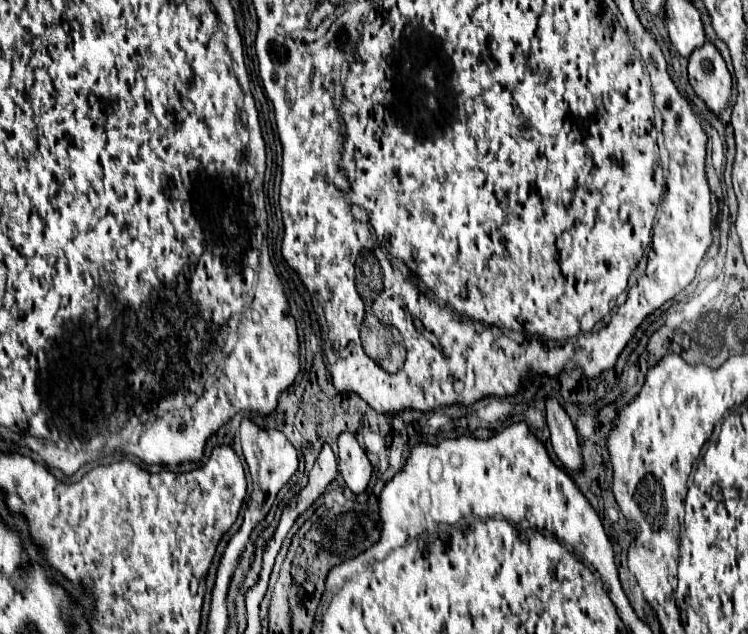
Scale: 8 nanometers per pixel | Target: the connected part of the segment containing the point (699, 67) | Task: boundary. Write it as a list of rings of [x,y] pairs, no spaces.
[[[705,40],[703,46],[693,50],[687,72],[695,94],[707,104],[711,112],[719,114],[731,96],[731,76],[713,42]]]

